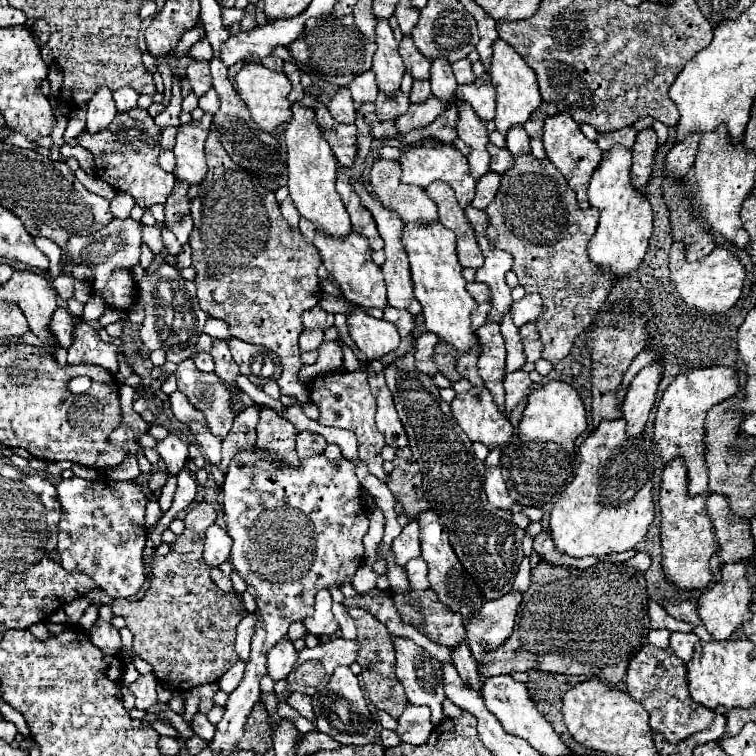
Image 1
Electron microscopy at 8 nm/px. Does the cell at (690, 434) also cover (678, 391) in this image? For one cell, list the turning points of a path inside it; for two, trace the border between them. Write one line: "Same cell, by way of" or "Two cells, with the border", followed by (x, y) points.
Same cell, by way of (674, 416)

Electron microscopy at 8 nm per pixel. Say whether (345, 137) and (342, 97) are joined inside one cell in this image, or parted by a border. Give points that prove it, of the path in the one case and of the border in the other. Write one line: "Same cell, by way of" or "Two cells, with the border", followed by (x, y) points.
Two cells, with the border (326, 100), (328, 111), (330, 111), (332, 117), (334, 117), (334, 119), (338, 123), (355, 124)

